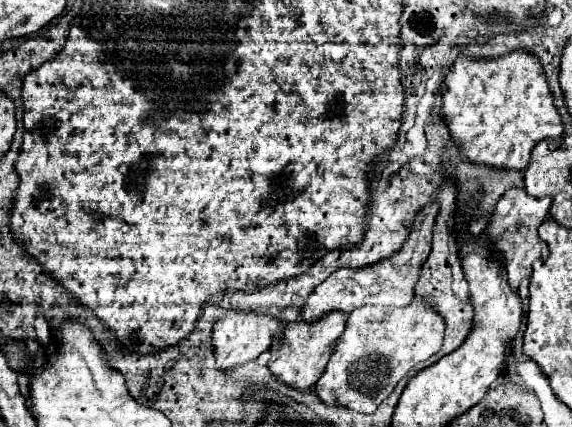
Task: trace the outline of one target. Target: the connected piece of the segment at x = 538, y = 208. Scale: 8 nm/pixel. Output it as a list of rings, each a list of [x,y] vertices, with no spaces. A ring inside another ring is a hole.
[[[509,189],[497,203],[491,223],[487,225],[487,235],[489,235],[489,243],[493,243],[493,251],[497,251],[497,255],[501,253],[501,263],[507,271],[509,277],[509,285],[513,287],[513,291],[517,291],[523,283],[523,279],[531,277],[531,267],[535,261],[545,259],[549,255],[549,249],[545,247],[545,243],[539,239],[537,229],[539,225],[545,221],[547,213],[551,207],[551,197],[531,197],[525,193],[525,189]]]

